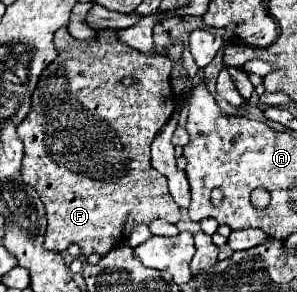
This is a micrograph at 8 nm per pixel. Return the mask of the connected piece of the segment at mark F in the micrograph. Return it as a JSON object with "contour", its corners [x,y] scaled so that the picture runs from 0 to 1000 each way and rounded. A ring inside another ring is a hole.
{"contour":[[[205,92],[185,113],[185,161],[199,188],[145,236],[104,332],[91,408],[57,428],[84,510],[71,613],[104,634],[152,695],[165,757],[152,853],[205,866],[226,839],[259,832],[279,880],[306,866],[354,880],[374,853],[428,825],[448,777],[475,764],[502,771],[522,750],[596,764],[609,743],[603,702],[569,668],[562,613],[508,572],[508,483],[589,380],[569,264],[576,209],[549,188],[488,188],[394,140],[394,106],[380,99],[327,99],[327,120],[306,134],[246,134],[226,92]],[[428,257],[448,257],[461,291],[421,298],[407,271]]]}

